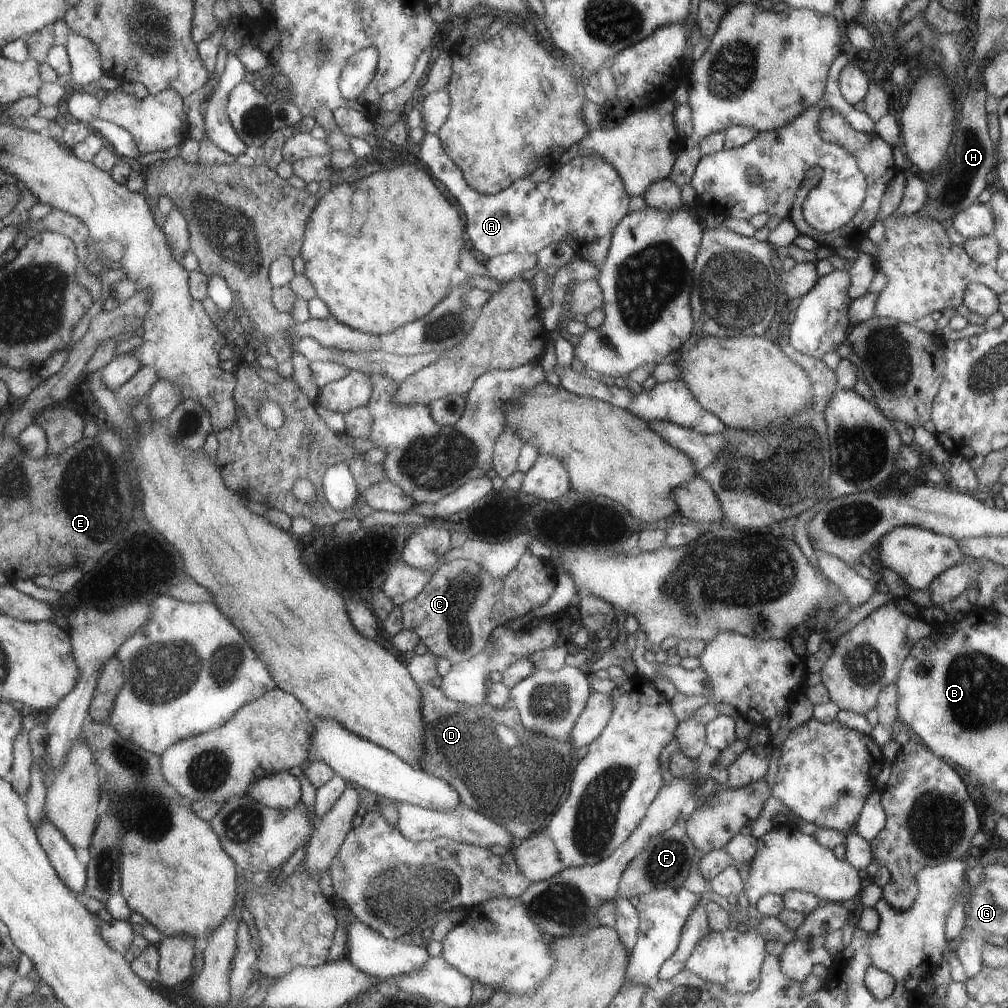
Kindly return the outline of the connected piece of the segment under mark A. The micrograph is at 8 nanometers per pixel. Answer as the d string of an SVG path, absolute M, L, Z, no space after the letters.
M425 133L419 149L416 157L429 168L431 176L441 182L455 197L462 212L465 212L465 232L469 236L472 247L488 258L505 252L534 254L535 251L541 251L553 242L561 242L573 245L579 256L587 260L592 267L598 267L603 263L609 250L613 230L625 214L629 213L630 197L623 190L619 174L609 162L603 160L603 156L596 153L580 151L580 155L575 156L571 162L557 166L552 176L541 184L531 184L527 178L521 177L503 191L493 195L483 195L465 181L461 168L449 158L437 135Z

